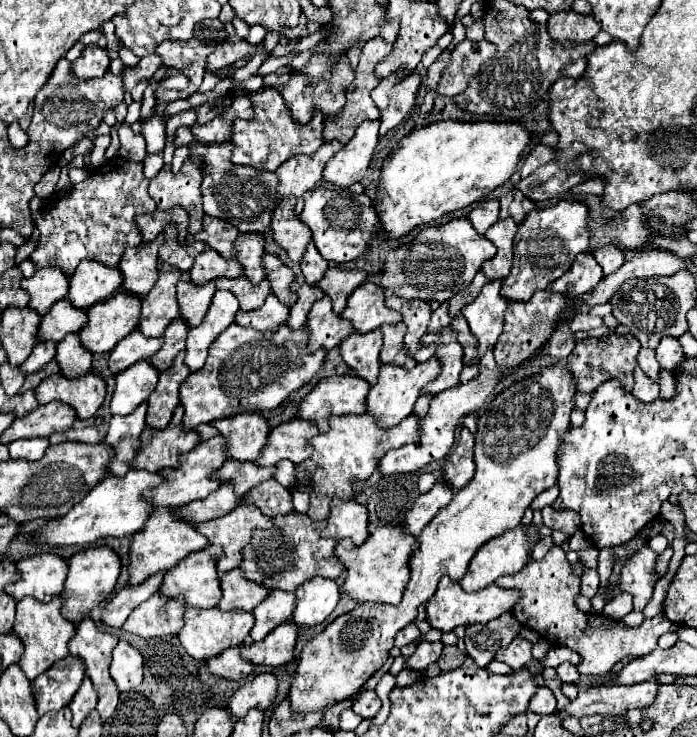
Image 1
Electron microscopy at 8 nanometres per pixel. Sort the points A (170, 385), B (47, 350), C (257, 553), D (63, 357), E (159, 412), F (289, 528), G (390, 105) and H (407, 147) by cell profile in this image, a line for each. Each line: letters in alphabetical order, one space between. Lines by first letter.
A E
B
C F
D
G
H

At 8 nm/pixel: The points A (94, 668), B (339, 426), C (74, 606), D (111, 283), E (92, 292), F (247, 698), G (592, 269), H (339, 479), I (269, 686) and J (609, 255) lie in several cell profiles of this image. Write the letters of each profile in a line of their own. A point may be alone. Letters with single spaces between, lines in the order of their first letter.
A
B H
C
D E
F I
G
J

